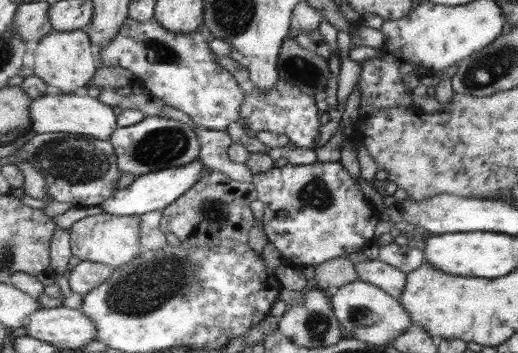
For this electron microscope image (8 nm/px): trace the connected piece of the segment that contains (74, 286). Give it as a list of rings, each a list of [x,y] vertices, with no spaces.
[[[81,260],[69,274],[69,286],[72,292],[85,296],[101,283],[104,283],[114,271],[111,267],[95,261]]]

